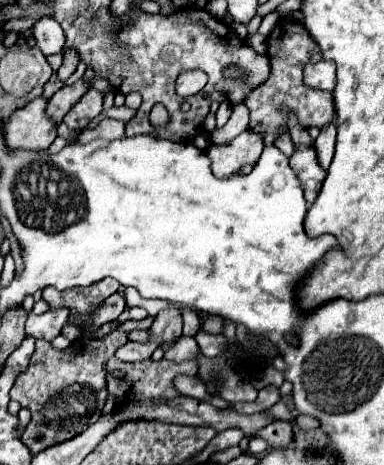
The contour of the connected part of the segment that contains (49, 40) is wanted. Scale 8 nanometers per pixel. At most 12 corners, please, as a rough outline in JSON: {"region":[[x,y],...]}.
{"region":[[56,19],[34,25],[34,37],[44,55],[64,49],[64,31]]}

